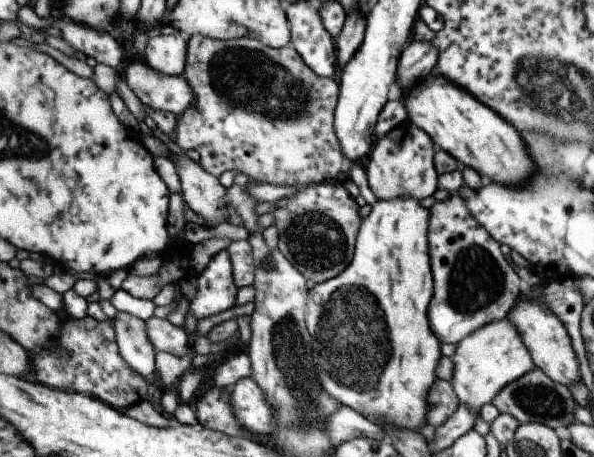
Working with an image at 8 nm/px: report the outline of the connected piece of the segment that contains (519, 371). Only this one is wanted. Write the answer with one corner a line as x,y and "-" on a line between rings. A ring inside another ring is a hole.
509,317
484,325
470,336
462,339
457,344
456,352
451,358
455,366
454,378
451,383
459,396
460,403
467,404
470,408
478,411
479,415
481,408
485,404
491,404
502,389
505,389
512,381
515,381
518,377
529,373
529,371
535,368
529,350
523,345
521,335
515,329
515,324

